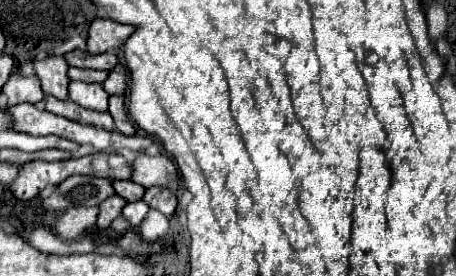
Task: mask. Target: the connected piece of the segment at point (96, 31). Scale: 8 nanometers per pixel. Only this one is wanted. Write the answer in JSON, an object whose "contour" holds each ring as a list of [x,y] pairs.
{"contour":[[[95,18],[89,26],[89,38],[87,38],[87,52],[89,54],[99,54],[107,50],[93,50],[93,48],[111,48],[117,50],[119,46],[125,44],[125,40],[135,32],[133,26],[121,24],[115,20],[105,20],[105,18]]]}

